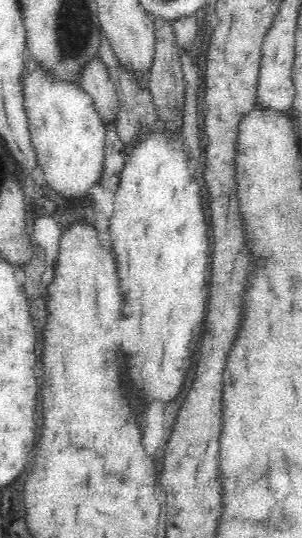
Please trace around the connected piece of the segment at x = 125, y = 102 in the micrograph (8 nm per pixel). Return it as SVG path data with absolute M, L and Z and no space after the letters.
M105 35L101 36L97 56L103 61L104 68L108 71L115 92L117 92L117 101L119 102L115 118L116 132L119 134L121 141L125 143L126 148L129 148L134 143L135 138L137 138L137 132L139 132L141 125L151 125L152 127L159 122L159 117L151 101L150 91L141 85L141 81L137 81L135 74L129 73L127 69L120 66L119 59Z

